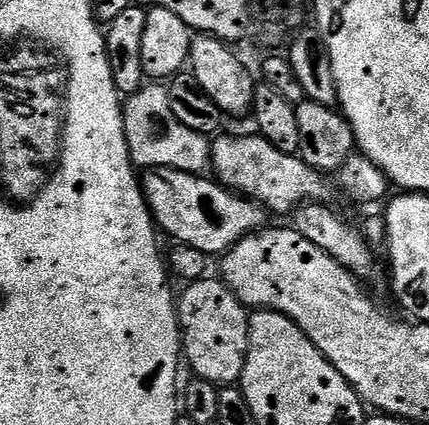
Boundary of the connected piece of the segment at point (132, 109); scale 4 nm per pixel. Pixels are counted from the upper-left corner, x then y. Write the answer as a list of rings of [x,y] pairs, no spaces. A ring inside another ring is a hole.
[[[146,84],[135,94],[129,95],[122,108],[122,119],[130,161],[135,167],[172,168],[189,174],[198,174],[205,171],[202,170],[205,166],[207,169],[211,165],[211,139],[200,132],[192,132],[192,128],[180,124],[180,120],[172,116],[165,85]]]

